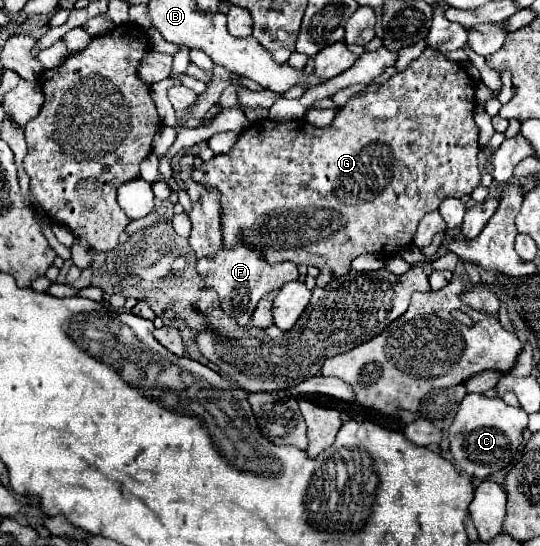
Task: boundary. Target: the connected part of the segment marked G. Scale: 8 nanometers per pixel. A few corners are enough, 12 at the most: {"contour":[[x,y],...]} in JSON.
{"contour":[[432,51],[332,127],[254,121],[192,171],[224,247],[394,257],[480,185],[474,81]]}

